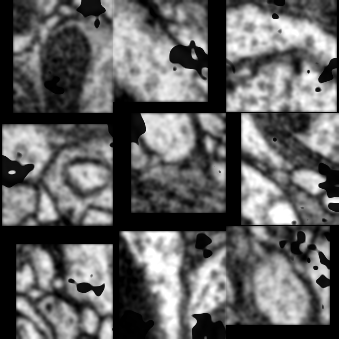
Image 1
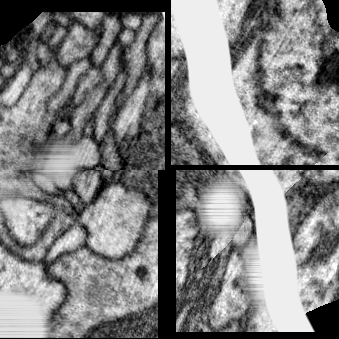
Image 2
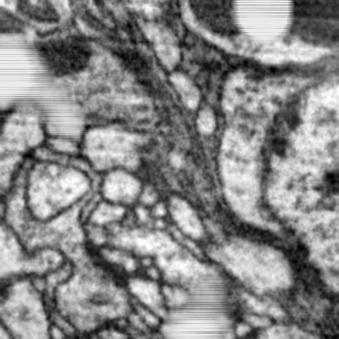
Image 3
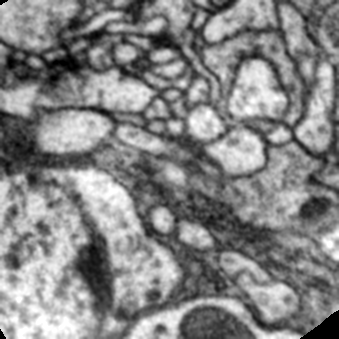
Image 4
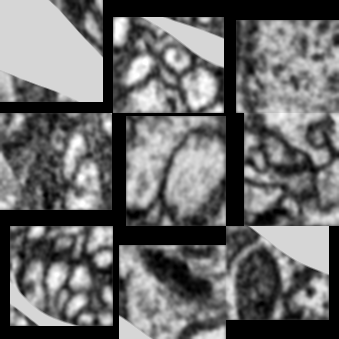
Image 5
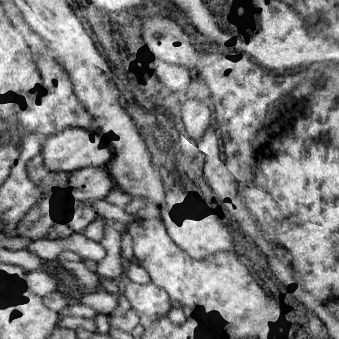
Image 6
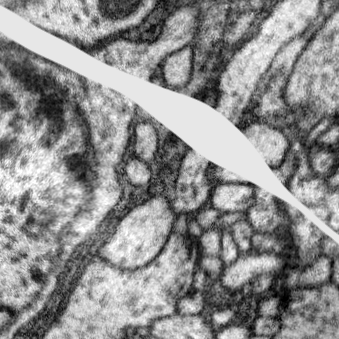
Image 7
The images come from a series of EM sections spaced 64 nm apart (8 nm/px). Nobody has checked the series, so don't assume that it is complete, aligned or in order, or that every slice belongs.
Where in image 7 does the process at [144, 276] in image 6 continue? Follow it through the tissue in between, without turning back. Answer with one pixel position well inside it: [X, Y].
[193, 304]

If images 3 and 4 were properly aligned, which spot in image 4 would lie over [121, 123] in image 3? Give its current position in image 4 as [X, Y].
[239, 184]

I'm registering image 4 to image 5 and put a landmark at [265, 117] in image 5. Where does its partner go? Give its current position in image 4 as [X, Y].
[271, 61]

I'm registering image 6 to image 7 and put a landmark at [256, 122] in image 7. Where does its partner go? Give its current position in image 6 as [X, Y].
[76, 129]

